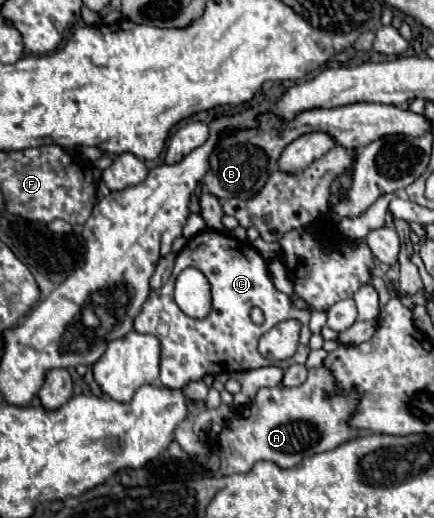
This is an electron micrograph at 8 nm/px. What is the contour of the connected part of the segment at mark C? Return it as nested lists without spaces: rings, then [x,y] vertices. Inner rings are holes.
[[[202,231],[196,237],[188,239],[186,247],[178,253],[174,271],[168,283],[150,293],[142,311],[134,319],[134,329],[140,333],[150,333],[160,339],[162,357],[160,357],[160,381],[166,387],[184,387],[188,381],[202,379],[206,373],[234,373],[266,367],[276,363],[278,367],[290,367],[294,363],[306,363],[310,353],[308,349],[308,321],[310,311],[300,311],[290,303],[290,297],[278,291],[270,279],[268,265],[262,255],[248,243],[240,243],[232,235],[218,231]],[[196,267],[204,271],[212,285],[212,311],[206,319],[192,319],[182,315],[180,307],[174,303],[174,279],[182,269]],[[260,307],[264,311],[264,325],[254,325],[250,321],[250,309]],[[296,319],[300,321],[300,339],[298,353],[284,361],[268,361],[258,353],[260,337],[282,321]]]

